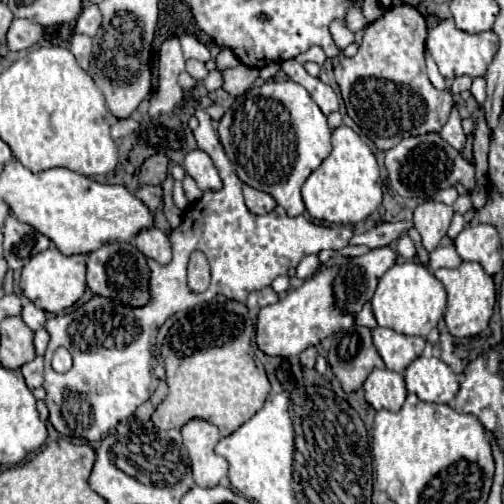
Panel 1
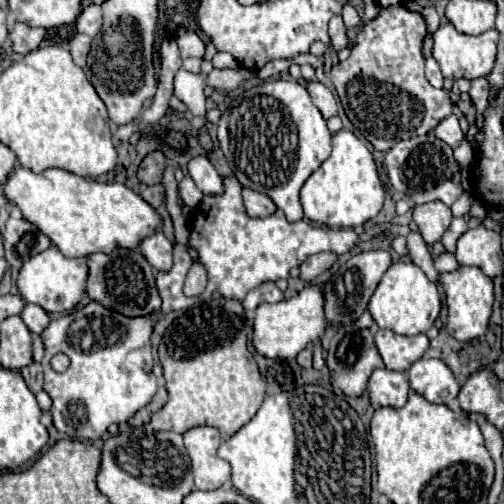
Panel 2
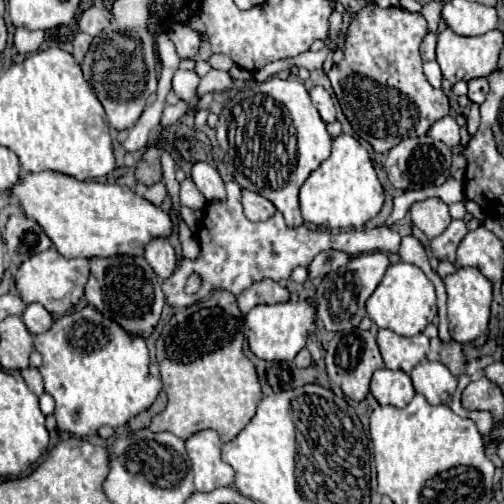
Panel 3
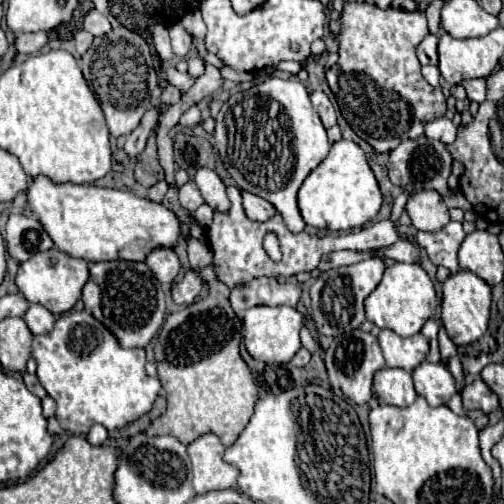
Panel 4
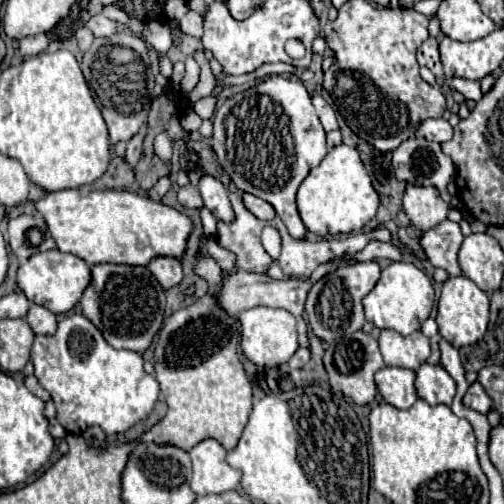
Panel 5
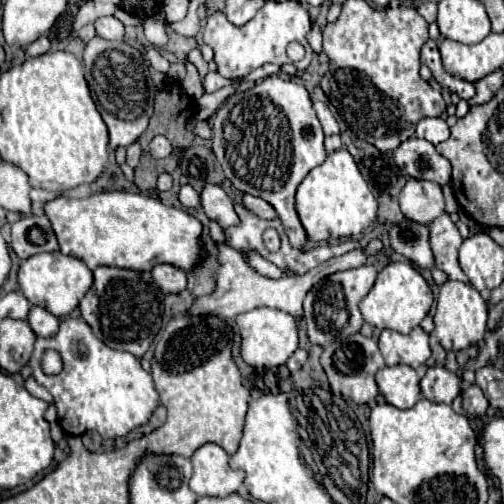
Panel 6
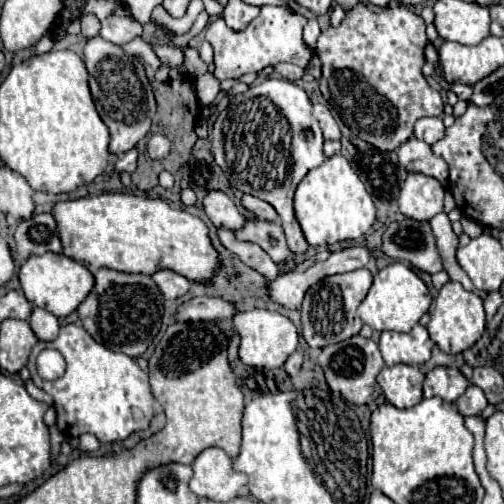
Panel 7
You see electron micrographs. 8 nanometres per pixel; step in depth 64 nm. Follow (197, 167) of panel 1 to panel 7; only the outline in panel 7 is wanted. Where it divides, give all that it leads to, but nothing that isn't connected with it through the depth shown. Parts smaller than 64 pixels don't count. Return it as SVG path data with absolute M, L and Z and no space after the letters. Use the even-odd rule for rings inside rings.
M210 190L204 198L204 212L212 220L216 228L240 230L244 226L244 218L234 206L234 202L220 190Z

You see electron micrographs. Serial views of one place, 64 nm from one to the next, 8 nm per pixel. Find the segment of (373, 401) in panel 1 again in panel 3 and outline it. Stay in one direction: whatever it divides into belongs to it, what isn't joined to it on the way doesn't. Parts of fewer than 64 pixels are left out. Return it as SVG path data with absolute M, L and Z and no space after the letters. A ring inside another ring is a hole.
M380 368L374 372L370 382L370 392L378 400L378 404L382 406L390 404L396 408L404 408L416 394L412 388L412 380L406 372L388 370L388 368Z

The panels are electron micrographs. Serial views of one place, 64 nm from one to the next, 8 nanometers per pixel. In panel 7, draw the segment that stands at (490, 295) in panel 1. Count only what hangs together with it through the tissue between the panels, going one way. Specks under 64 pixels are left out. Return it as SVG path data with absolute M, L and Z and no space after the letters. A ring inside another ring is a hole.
M446 282L440 288L440 294L438 294L436 306L434 306L434 314L428 324L430 338L440 346L442 352L460 354L482 338L484 328L486 328L486 314L484 314L482 298L474 292L464 290L464 286L460 282Z

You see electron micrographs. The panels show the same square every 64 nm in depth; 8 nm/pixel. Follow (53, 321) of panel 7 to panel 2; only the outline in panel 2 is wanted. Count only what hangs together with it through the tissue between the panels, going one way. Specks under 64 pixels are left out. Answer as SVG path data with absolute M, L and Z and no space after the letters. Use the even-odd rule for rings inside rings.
M26 304L20 316L22 316L24 324L28 326L28 330L34 332L34 334L40 334L40 332L48 326L48 320L50 320L48 312L42 310L42 308L36 306L36 304Z

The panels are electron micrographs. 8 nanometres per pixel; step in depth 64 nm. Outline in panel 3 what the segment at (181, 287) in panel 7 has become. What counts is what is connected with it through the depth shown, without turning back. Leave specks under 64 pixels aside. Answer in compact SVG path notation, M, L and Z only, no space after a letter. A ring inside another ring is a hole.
M166 238L150 240L146 244L144 258L148 260L148 264L154 268L154 272L160 278L172 276L172 272L176 268L176 254L174 254L174 248L170 246L170 242Z

